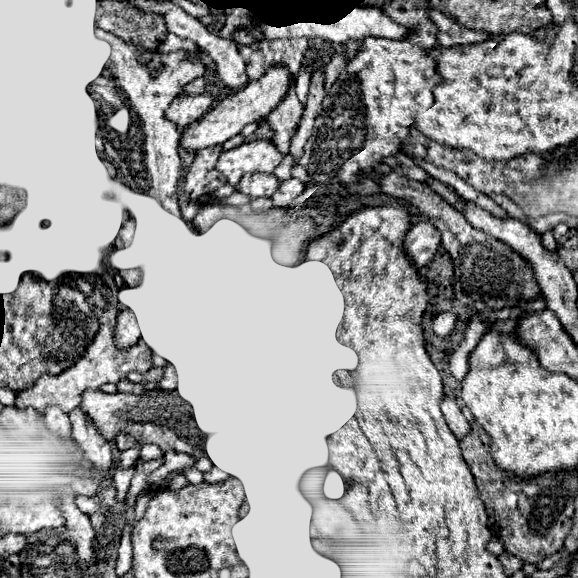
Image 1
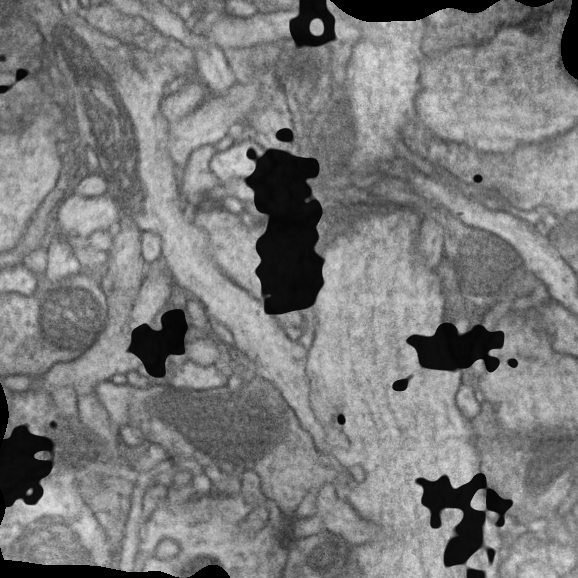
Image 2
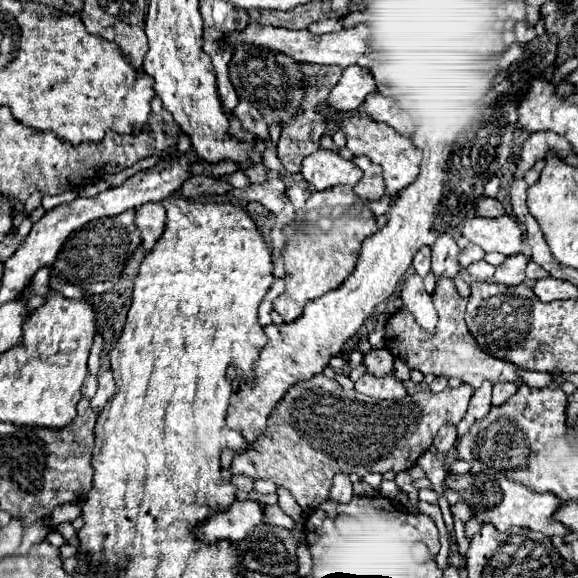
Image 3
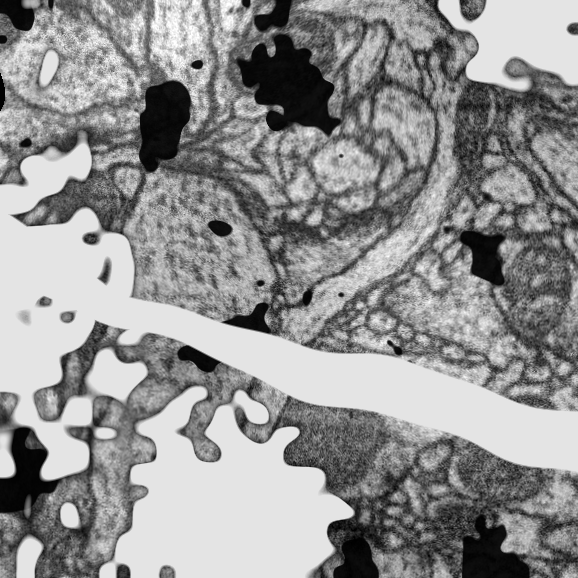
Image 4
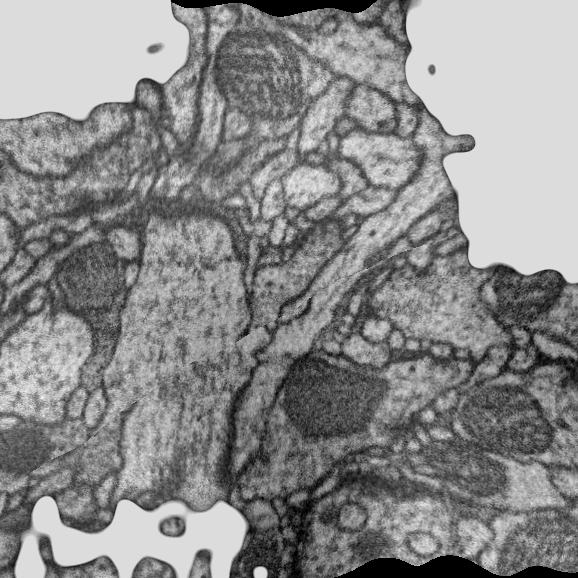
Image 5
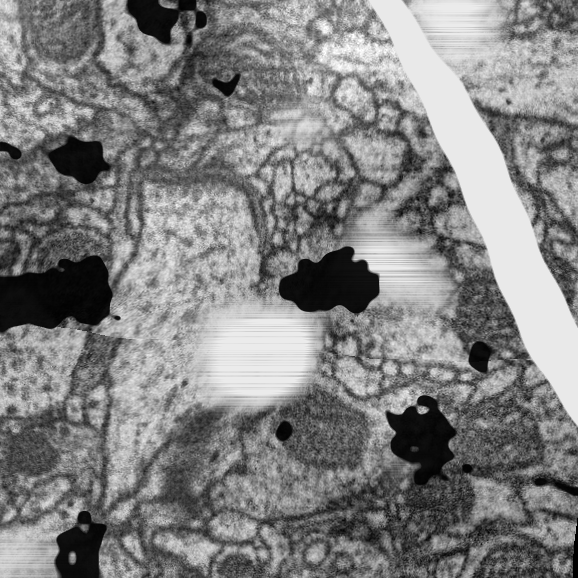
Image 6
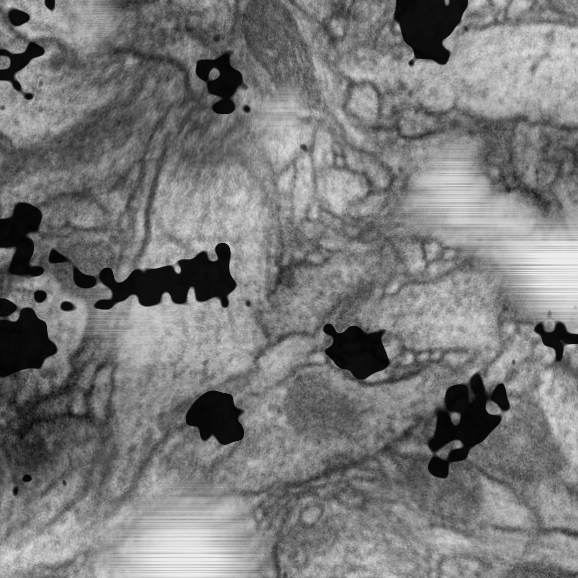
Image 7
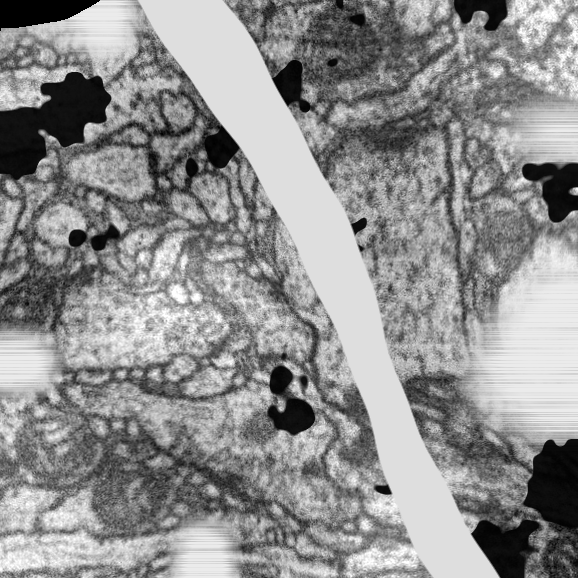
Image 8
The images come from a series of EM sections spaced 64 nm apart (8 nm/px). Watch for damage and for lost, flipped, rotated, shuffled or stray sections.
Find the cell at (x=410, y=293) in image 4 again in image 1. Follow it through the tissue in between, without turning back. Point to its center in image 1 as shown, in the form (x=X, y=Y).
(x=102, y=364)

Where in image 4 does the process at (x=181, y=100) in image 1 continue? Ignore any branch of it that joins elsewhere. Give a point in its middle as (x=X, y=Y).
(x=402, y=64)

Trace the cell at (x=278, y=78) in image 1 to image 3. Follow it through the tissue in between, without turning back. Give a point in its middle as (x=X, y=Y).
(x=395, y=153)

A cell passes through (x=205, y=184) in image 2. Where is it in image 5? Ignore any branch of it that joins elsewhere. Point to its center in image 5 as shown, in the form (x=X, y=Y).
(x=353, y=184)

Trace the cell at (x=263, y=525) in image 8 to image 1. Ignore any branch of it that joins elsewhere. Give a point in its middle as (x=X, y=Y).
(x=206, y=549)

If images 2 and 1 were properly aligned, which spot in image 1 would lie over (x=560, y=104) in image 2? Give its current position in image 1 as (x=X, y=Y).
(x=572, y=112)

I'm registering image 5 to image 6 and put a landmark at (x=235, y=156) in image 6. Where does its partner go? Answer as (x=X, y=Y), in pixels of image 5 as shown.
(x=227, y=175)

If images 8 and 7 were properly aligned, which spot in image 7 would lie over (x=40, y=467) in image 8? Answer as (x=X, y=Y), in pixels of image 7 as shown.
(x=525, y=455)

